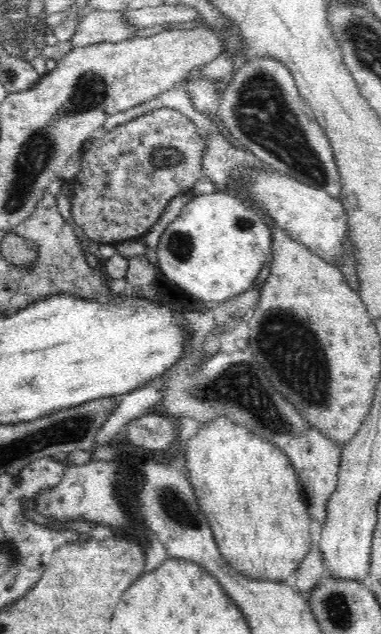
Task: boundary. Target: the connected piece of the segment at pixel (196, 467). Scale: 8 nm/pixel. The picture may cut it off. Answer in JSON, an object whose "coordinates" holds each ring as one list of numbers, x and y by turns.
{"coordinates":[[215,417,186,443,189,481,210,524,219,552,249,579,290,583,309,554,311,517,306,494,290,459,244,425]]}

